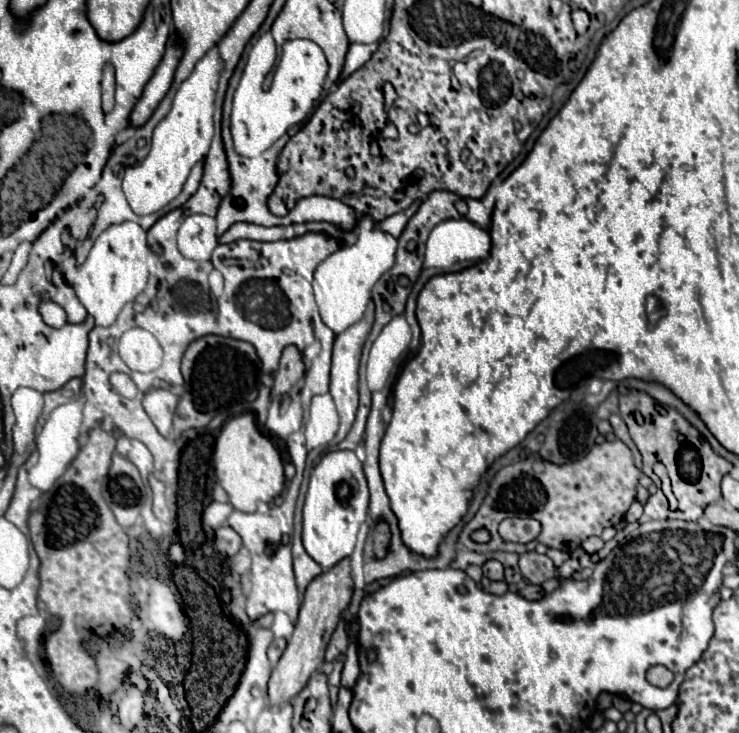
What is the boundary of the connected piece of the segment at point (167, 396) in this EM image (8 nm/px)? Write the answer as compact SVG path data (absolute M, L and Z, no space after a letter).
M152 388L144 394L144 410L152 418L162 436L172 434L172 418L178 404L178 396L168 388Z

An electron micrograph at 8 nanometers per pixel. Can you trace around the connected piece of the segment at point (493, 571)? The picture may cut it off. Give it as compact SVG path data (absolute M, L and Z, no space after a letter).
M488 560L482 566L482 570L484 570L484 576L488 576L490 580L504 580L504 568L498 560Z

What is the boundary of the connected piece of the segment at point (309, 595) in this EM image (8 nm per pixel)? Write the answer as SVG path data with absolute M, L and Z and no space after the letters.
M344 558L328 572L322 572L320 576L316 576L316 580L312 580L312 584L306 588L304 602L302 602L300 614L298 614L296 630L294 630L292 638L288 640L288 646L268 682L268 698L274 706L296 696L306 686L312 672L318 670L318 666L324 660L326 644L338 626L340 614L350 604L352 590L354 590L354 580L352 580L352 572L350 572L350 558Z

